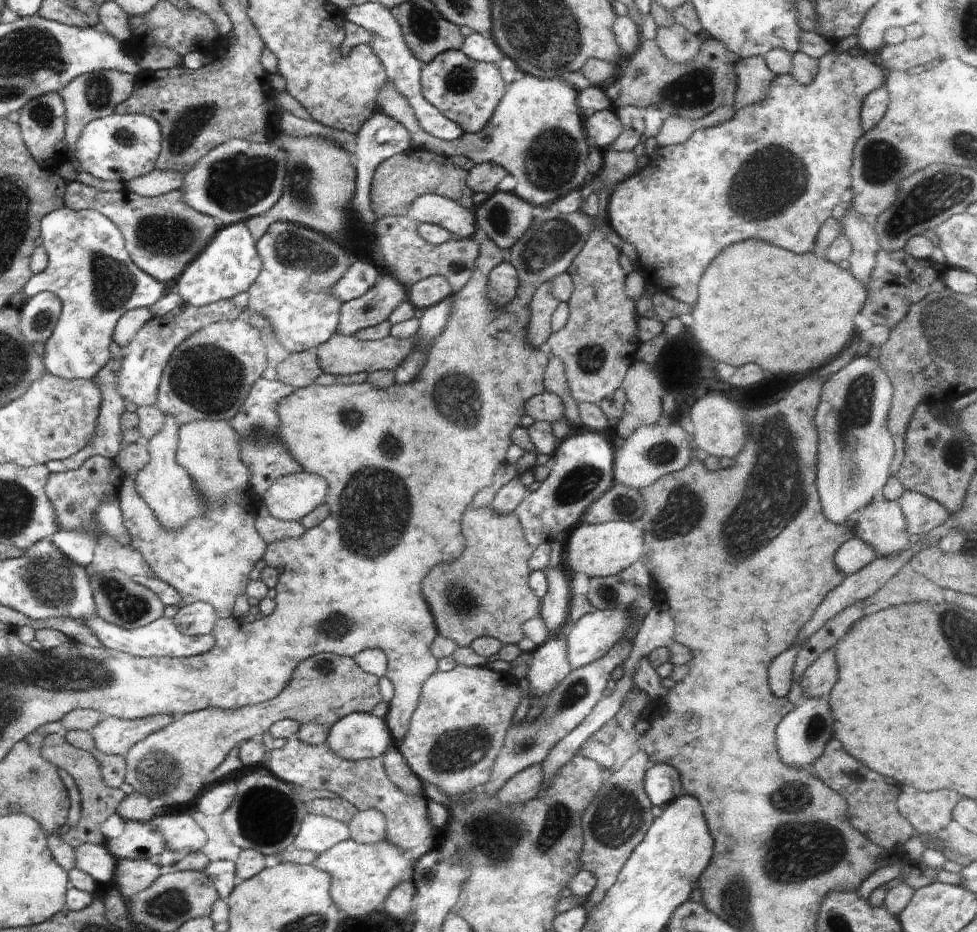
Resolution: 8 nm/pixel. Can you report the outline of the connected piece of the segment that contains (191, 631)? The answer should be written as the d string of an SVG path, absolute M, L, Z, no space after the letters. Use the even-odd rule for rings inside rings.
M194 601L189 605L184 605L177 610L178 614L173 616L173 620L175 625L179 627L180 631L183 631L185 635L209 635L213 632L213 628L215 622L218 621L216 611L211 604L202 602L202 601Z

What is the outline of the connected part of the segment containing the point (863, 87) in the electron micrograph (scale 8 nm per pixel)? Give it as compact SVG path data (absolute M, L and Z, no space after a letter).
M834 48L828 51L824 56L819 58L819 67L810 84L802 84L798 82L792 74L775 75L774 82L767 92L767 97L763 101L739 108L734 113L734 118L730 118L728 122L722 122L718 126L712 128L704 128L704 130L696 130L688 142L678 144L678 146L657 146L654 154L648 158L648 166L642 168L640 172L636 172L634 176L630 176L628 180L624 180L624 184L620 184L612 196L610 196L610 204L608 204L608 222L612 224L614 231L618 232L624 240L628 240L640 254L638 262L642 268L642 274L646 278L648 284L658 284L658 290L678 298L680 302L686 304L694 304L698 298L698 282L702 278L702 272L706 270L706 266L712 262L712 258L728 244L732 242L742 242L746 238L760 238L766 242L772 242L776 246L782 246L786 250L792 250L796 254L806 254L814 250L814 242L816 242L816 234L818 228L822 226L822 222L832 214L834 206L840 204L842 194L850 188L850 174L848 168L852 164L854 158L854 146L856 140L864 134L862 124L860 124L860 106L866 94L870 94L872 90L880 88L884 84L884 74L880 70L880 66L876 66L872 60L868 60L864 53L862 56L852 56L848 52L838 51Z

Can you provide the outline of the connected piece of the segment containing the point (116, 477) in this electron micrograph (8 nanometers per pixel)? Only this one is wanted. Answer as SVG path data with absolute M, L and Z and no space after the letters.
M92 455L78 468L63 473L50 473L46 493L55 507L55 521L65 531L95 534L95 516L103 503L118 500L118 492L125 481L123 470L114 460Z

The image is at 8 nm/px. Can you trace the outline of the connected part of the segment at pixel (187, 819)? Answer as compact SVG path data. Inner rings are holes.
M164 812L155 830L163 836L166 848L174 852L198 852L207 841L205 830L187 813Z

